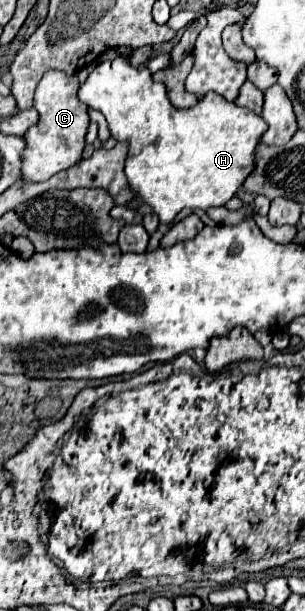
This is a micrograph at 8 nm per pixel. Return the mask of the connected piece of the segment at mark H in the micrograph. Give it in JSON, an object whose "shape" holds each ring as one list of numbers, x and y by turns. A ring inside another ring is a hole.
{"shape":[[123,58,97,64,95,70,87,76,85,84,79,88,79,100,105,116,109,132,117,142,127,140,129,152,125,162,125,176,131,186,131,192,139,202,151,206,151,210,165,224,171,224,177,212,181,212,183,208,207,210,213,206,227,204,235,196,239,186,245,182,247,174,251,174,255,164,255,144,267,128,261,116,233,102,227,102,217,92,205,94,191,108,175,108,167,96,165,84,153,82,151,72,145,66,135,68]]}

